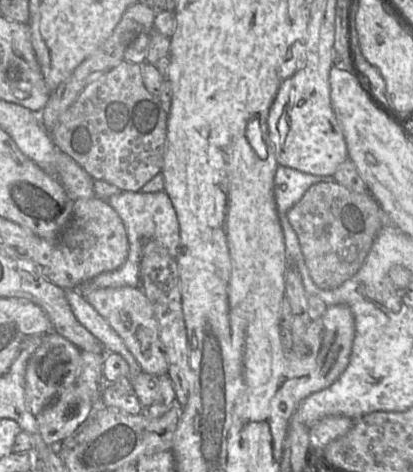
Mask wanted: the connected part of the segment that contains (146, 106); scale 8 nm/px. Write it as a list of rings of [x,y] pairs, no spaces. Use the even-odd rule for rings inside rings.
[[[124,59],[118,66],[92,78],[49,134],[58,149],[71,156],[94,180],[104,180],[121,191],[137,192],[162,171],[167,122],[168,113],[159,96],[145,87],[141,66]]]

